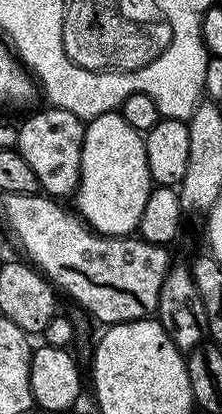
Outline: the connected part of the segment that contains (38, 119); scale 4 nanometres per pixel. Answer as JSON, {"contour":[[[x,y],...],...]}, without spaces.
{"contour":[[[43,107],[32,113],[16,130],[16,150],[30,163],[34,175],[38,175],[39,192],[57,199],[71,198],[80,185],[80,164],[85,122],[70,111]]]}

